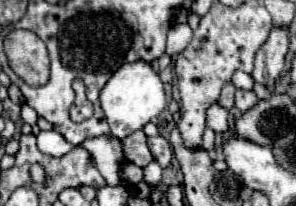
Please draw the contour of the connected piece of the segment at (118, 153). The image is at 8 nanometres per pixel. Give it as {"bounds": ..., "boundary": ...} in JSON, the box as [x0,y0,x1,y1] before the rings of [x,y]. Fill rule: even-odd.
{"bounds":[79,138,123,186],"boundary":[[[87,138],[79,146],[93,156],[93,162],[99,162],[107,184],[119,186],[119,166],[123,160],[121,142],[117,138]]]}

